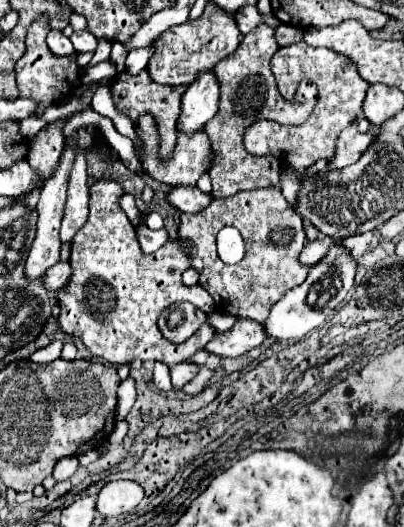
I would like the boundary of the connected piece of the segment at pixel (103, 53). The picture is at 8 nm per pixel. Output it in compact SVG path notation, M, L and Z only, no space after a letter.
M99 40L99 46L91 58L91 66L93 64L99 64L103 60L109 60L109 54L111 54L111 42L109 40Z

